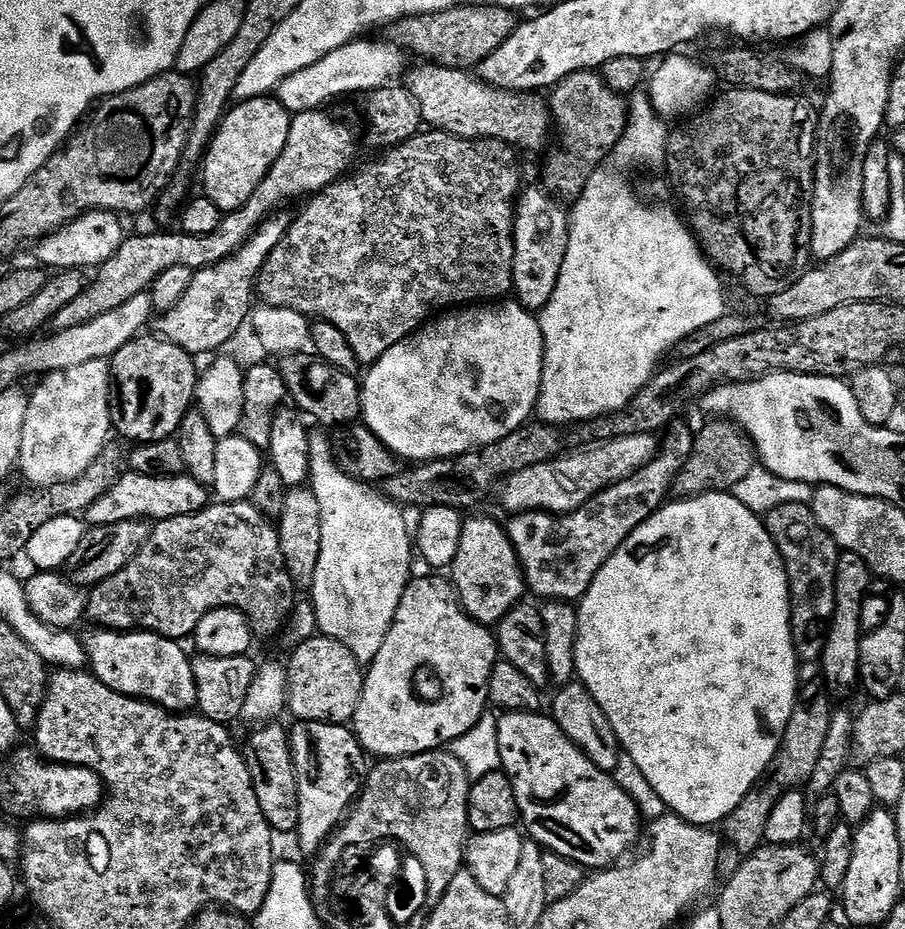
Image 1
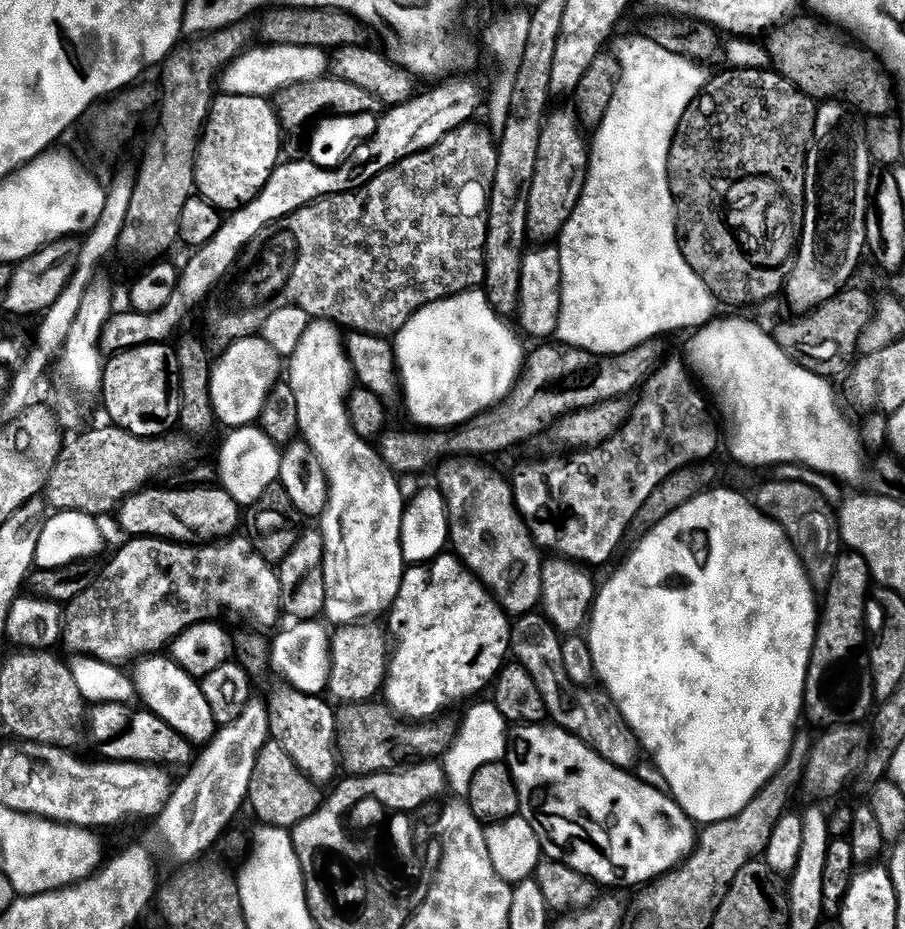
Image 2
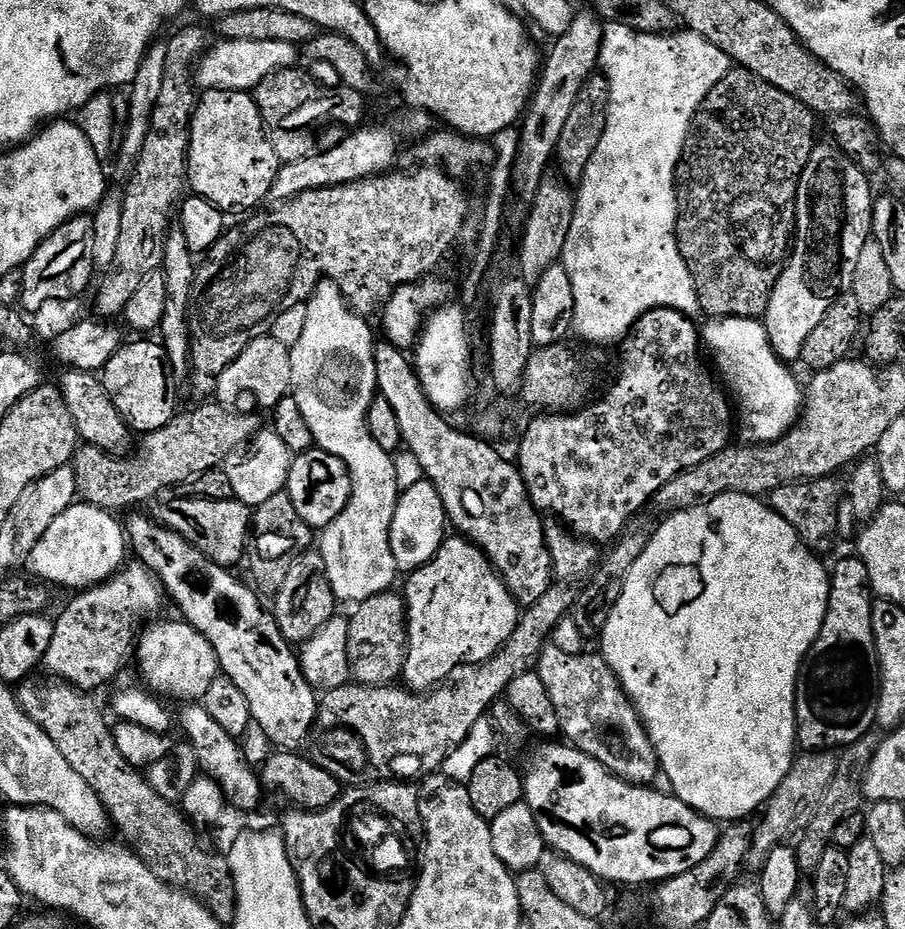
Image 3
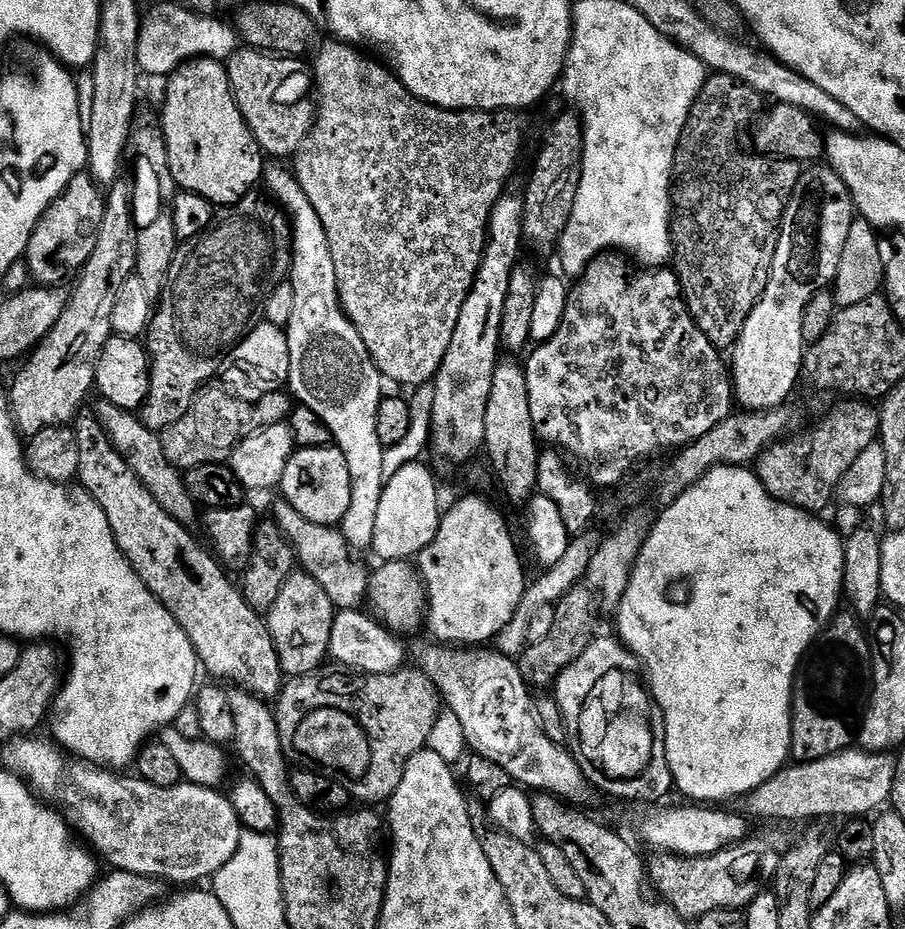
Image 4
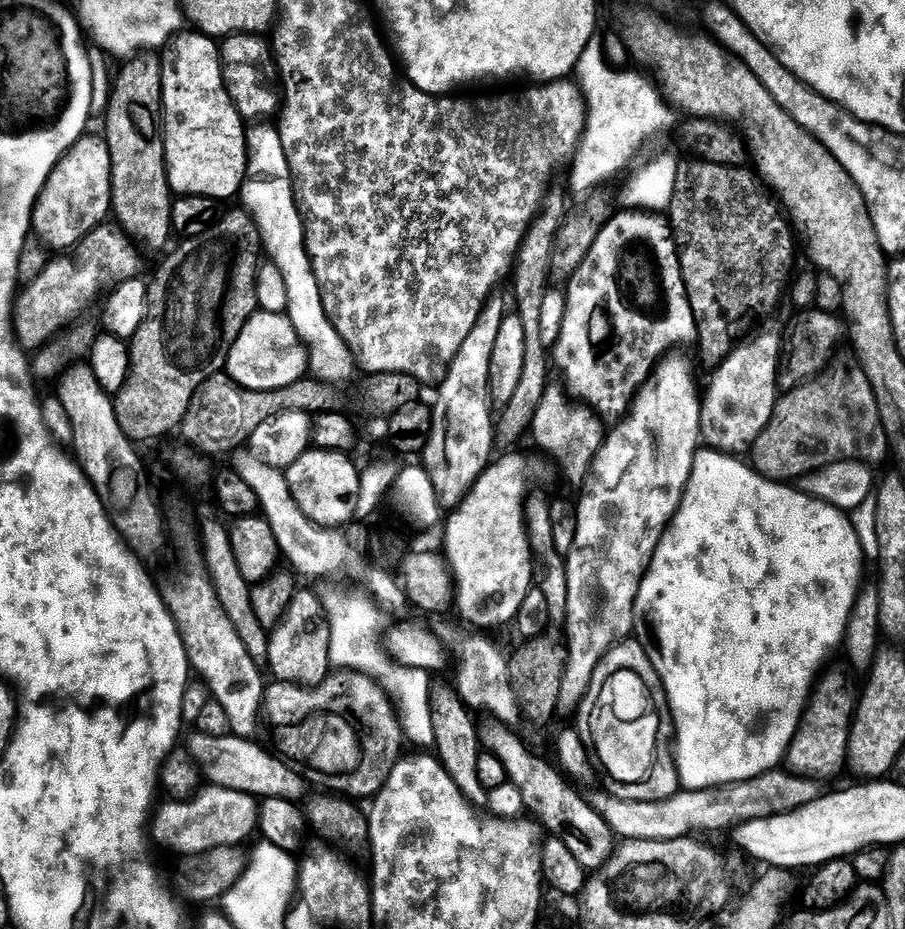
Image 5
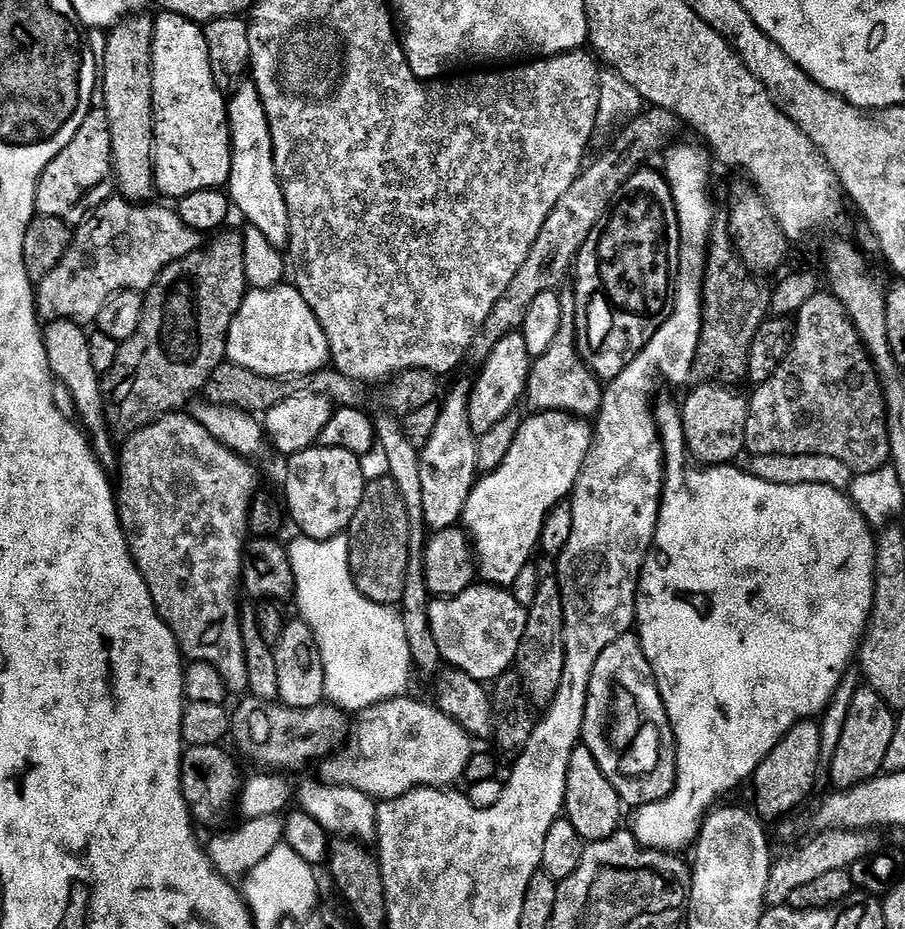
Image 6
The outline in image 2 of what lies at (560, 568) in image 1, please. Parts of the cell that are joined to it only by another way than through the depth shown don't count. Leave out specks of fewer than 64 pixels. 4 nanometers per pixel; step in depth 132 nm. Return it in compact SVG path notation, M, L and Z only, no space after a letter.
M683 359L671 360L661 364L648 377L642 388L645 397L640 406L633 409L623 428L604 445L577 451L569 455L572 457L565 464L534 464L522 469L516 477L511 477L516 505L536 540L537 548L581 566L606 563L619 550L628 527L631 529L635 525L638 510L642 510L646 498L650 498L650 494L654 494L654 490L658 490L670 474L680 468L699 465L707 461L704 460L707 456L715 454L720 444L720 432L712 421L711 412L705 410L705 393L694 383Z

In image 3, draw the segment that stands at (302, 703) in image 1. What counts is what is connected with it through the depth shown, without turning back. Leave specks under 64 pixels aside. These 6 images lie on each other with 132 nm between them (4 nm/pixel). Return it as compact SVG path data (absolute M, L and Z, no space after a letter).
M396 590L382 594L374 594L374 598L366 598L355 605L356 613L351 614L348 621L348 654L351 668L351 679L357 684L389 684L403 673L404 659L408 656L408 613L406 600Z

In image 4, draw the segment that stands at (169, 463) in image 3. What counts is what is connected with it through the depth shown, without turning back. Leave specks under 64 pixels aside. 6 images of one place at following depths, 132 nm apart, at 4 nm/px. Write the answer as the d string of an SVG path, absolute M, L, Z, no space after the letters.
M216 386L205 387L193 400L186 415L178 418L172 428L166 428L162 433L166 456L175 468L187 470L200 464L225 463L243 440L263 428L285 423L292 415L294 400L287 391L265 391L261 400L251 404L224 388L212 387Z

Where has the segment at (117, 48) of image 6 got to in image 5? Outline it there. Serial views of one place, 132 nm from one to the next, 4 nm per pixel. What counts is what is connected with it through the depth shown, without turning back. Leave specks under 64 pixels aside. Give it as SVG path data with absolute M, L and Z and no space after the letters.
M144 50L139 54L133 55L131 58L123 61L124 69L116 76L116 81L112 84L112 97L108 100L108 113L104 116L104 131L102 137L105 143L109 146L110 152L110 166L112 167L112 212L115 219L118 221L120 228L129 236L132 235L134 239L141 240L144 244L149 244L152 248L169 247L168 239L174 236L172 227L172 206L174 201L174 193L172 187L168 184L168 171L164 165L164 138L162 135L162 109L160 103L162 102L162 70L160 69L161 57L155 51Z

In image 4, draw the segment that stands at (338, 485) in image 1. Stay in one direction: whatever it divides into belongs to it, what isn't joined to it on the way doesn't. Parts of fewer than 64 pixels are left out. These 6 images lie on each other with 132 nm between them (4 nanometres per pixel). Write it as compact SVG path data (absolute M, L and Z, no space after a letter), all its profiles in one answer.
M269 167L266 172L266 184L277 196L275 199L286 209L292 226L292 270L290 283L294 290L294 314L287 324L288 345L290 346L290 374L287 387L291 395L303 407L314 410L322 422L332 431L335 447L346 458L350 466L352 479L352 494L350 496L350 510L346 510L342 521L342 531L348 539L348 547L353 550L371 549L374 538L374 524L377 521L378 506L382 501L382 494L386 481L384 472L384 455L386 449L378 438L378 406L386 395L385 377L380 374L380 366L370 354L362 334L352 325L343 305L340 304L340 290L336 281L334 258L330 254L330 246L326 238L326 230L314 210L310 206L310 198L302 190L295 175L284 168Z

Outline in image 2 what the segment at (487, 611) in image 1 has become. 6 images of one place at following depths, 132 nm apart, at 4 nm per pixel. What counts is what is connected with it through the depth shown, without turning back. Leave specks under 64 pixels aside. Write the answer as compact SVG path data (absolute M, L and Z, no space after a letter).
M457 458L439 465L438 488L443 493L448 508L450 548L492 593L492 597L500 603L500 607L508 613L509 617L519 618L541 607L540 595L544 569L542 552L537 548L536 540L530 534L518 510L511 483L480 464L483 463L472 458Z

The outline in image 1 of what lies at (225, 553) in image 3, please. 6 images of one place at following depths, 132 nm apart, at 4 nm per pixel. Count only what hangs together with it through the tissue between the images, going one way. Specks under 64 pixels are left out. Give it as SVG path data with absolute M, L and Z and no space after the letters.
M128 470L115 480L106 494L98 498L89 506L86 520L89 525L104 528L114 522L127 520L146 520L159 522L189 516L207 508L210 503L210 492L205 485L194 479L193 476L181 474L179 476L139 476L138 473Z

